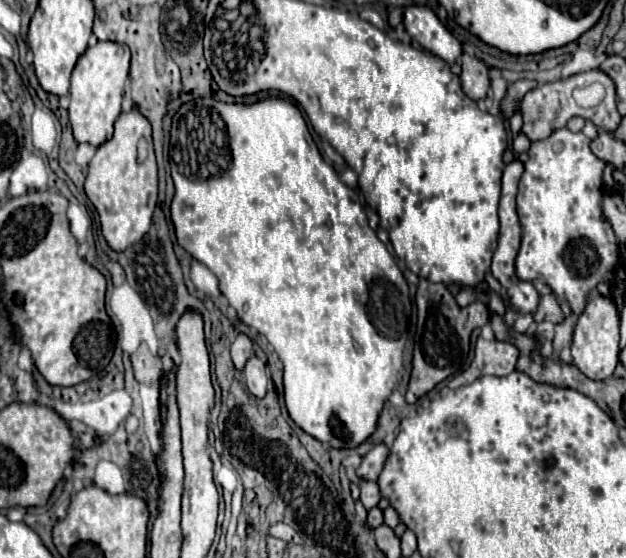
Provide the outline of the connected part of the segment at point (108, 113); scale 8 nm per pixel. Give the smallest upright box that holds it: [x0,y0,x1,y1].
[68,40,130,146]

